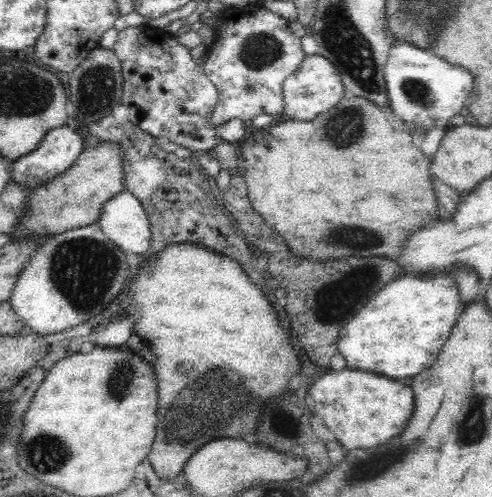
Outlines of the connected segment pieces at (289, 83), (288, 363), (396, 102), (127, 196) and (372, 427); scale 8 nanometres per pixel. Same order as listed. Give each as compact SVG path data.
M306 55L294 75L284 82L282 96L284 97L283 116L286 120L310 122L336 106L345 96L345 89L340 74L326 57Z
M192 244L167 246L158 252L152 272L138 270L136 274L130 274L126 290L132 292L128 294L132 300L120 302L116 312L134 320L134 334L146 338L156 356L152 366L158 383L157 431L147 458L160 480L172 480L182 473L188 458L207 442L214 438L240 438L242 434L250 434L250 426L246 424L256 422L258 404L266 398L274 398L274 392L288 386L290 376L298 374L299 356L291 347L288 334L278 323L278 316L264 292L234 260L218 252L196 248Z
M409 42L393 43L383 74L390 109L406 128L420 127L424 132L433 128L449 130L450 118L465 106L466 97L474 89L474 77L466 68L444 60L432 50L423 50Z
M123 190L107 200L97 223L102 232L125 253L142 254L150 246L148 215L131 192Z
M327 371L310 386L307 394L314 400L318 416L324 420L326 428L334 433L339 446L345 446L350 451L371 449L387 443L392 436L399 435L406 428L414 410L413 390L408 382L394 382L390 378L380 378L372 372Z

